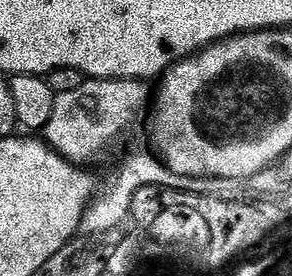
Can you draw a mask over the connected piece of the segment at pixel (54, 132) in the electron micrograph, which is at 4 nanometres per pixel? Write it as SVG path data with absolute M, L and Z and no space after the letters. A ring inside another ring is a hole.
M86 79L79 90L57 94L55 111L47 122L43 139L64 160L78 166L89 163L104 148L109 148L141 115L146 115L151 104L151 88L140 80L94 80Z

